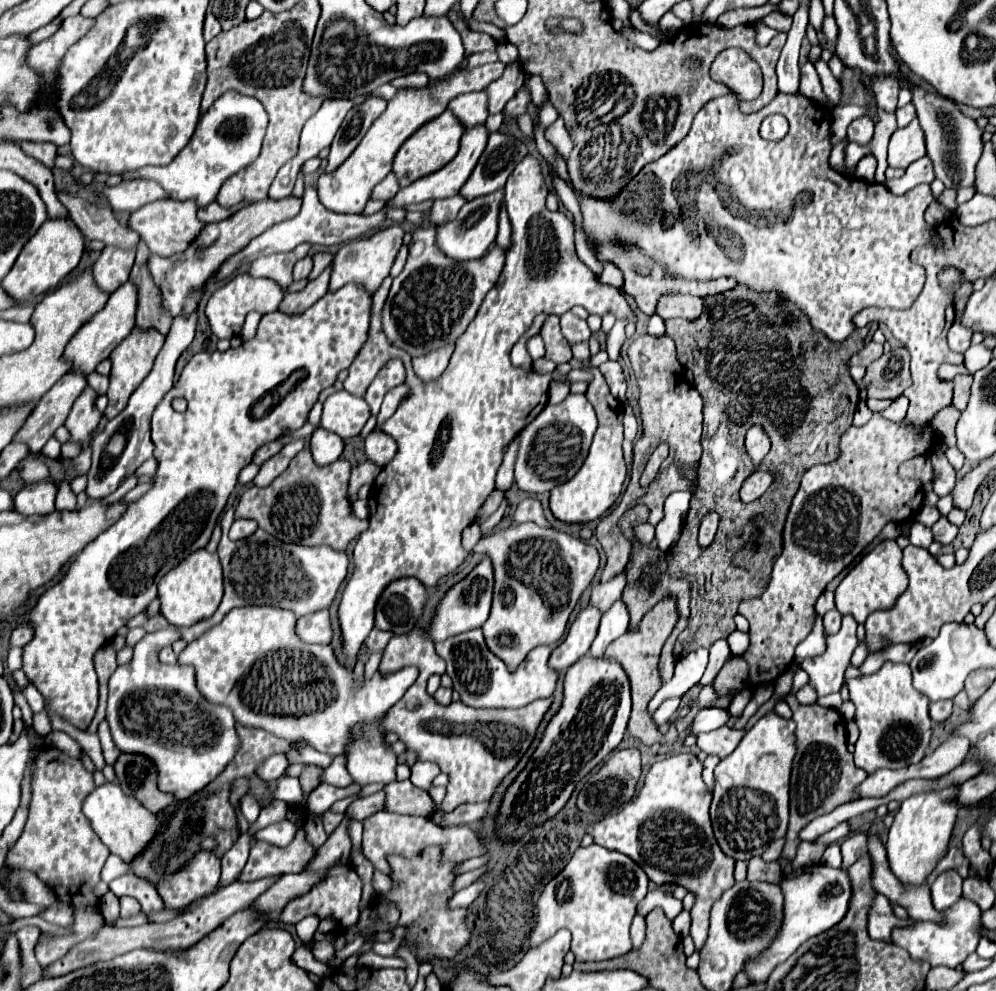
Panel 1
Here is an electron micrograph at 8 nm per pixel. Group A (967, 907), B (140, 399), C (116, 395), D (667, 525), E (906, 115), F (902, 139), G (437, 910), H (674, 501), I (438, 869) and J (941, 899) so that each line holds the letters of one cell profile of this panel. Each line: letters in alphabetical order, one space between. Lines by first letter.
A
B
C
D H
E
F
G I
J

